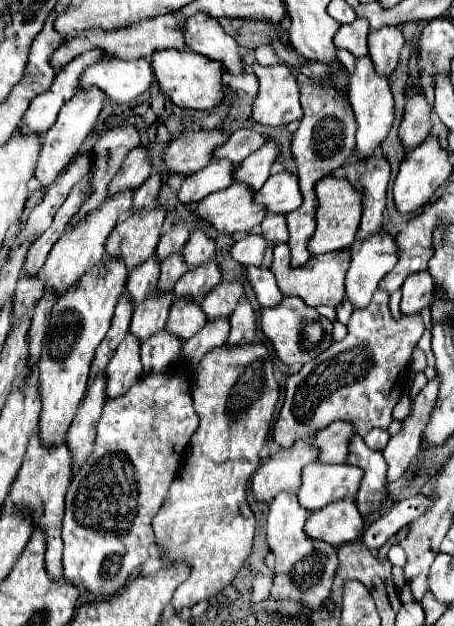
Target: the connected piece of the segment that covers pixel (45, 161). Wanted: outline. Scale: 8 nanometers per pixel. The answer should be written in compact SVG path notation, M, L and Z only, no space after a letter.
M100 90L76 92L74 98L62 106L56 124L40 138L40 158L38 158L38 164L34 170L34 178L40 182L38 190L46 190L54 182L54 178L76 158L82 142L94 130L94 122L102 110L102 104L106 102L104 98L106 96Z

